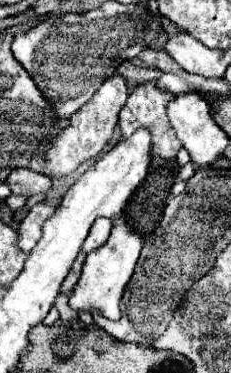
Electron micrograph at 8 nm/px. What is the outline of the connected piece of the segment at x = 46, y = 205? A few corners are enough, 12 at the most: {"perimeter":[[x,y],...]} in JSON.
{"perimeter":[[58,198],[34,204],[20,224],[18,246],[30,252]]}

